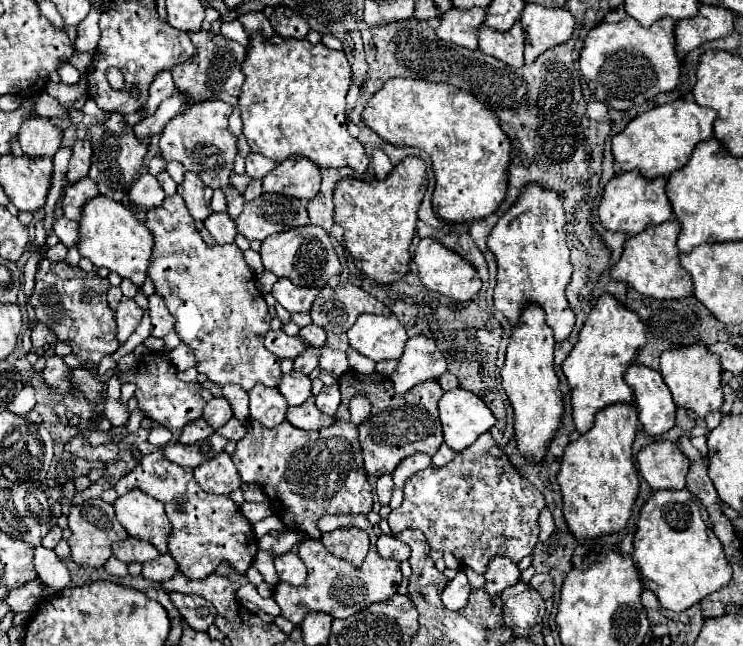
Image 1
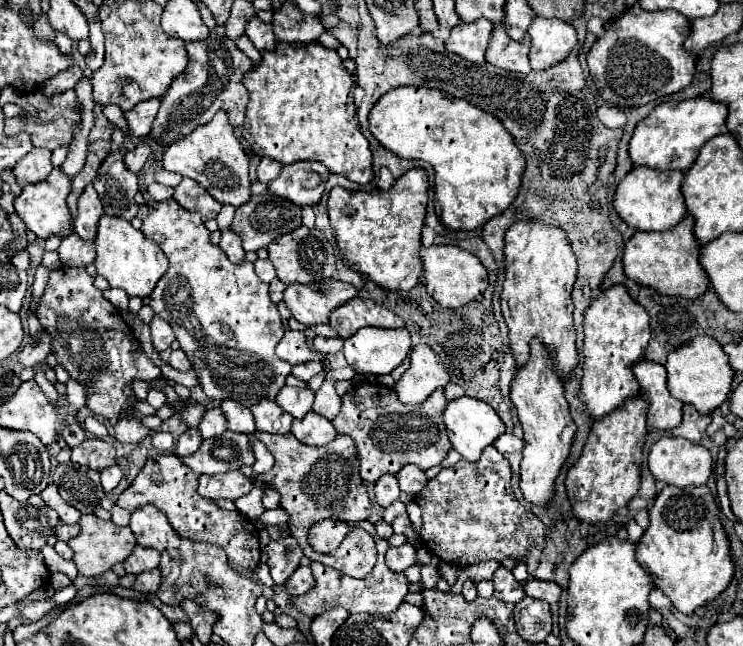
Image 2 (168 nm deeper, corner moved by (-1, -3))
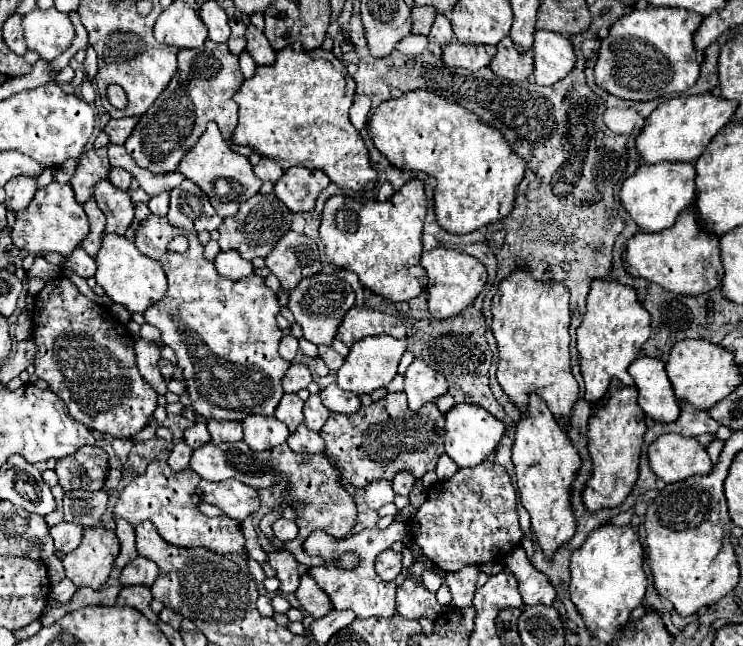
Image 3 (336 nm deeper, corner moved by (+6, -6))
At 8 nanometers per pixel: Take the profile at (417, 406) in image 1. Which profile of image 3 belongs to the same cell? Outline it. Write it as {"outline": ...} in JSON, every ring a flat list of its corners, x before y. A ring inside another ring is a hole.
{"outline":[[388,393,384,399,374,401,368,407,360,407,356,413,330,413,320,435,326,441,326,455,338,463,342,477,354,487,366,487,374,479,392,481,398,471,410,471,416,479,420,479,426,471,436,467,438,457,444,453,444,413,438,411,434,401,426,403,418,411,412,411,406,405,406,393]]}

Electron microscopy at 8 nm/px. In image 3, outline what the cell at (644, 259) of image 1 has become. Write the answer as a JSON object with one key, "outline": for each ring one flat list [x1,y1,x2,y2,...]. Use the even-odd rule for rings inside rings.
{"outline":[[692,209,678,215,678,221,660,233,638,231,628,239,624,249,624,269,632,277,642,277,650,283,664,287,678,295,702,295,718,285,718,273,722,273,718,235,708,235,698,227]]}

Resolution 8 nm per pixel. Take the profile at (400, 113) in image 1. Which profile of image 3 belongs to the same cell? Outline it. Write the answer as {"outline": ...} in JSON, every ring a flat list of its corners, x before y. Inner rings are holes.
{"outline":[[408,91,398,99,384,101,372,113,366,123,368,135,374,147,398,169,424,171,438,181,434,191,434,213,438,225,448,233,472,233,484,225,490,225,506,217,514,207,516,187,524,177,526,161,518,157,502,133,484,125,474,113,450,103,430,91]]}

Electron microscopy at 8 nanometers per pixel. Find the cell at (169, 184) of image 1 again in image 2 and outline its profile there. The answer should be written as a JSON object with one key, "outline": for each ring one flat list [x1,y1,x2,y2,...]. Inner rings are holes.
{"outline":[[151,182,149,184,149,196,153,200,167,200,167,198,173,196,173,188,163,186,163,184,157,184,157,182]]}

